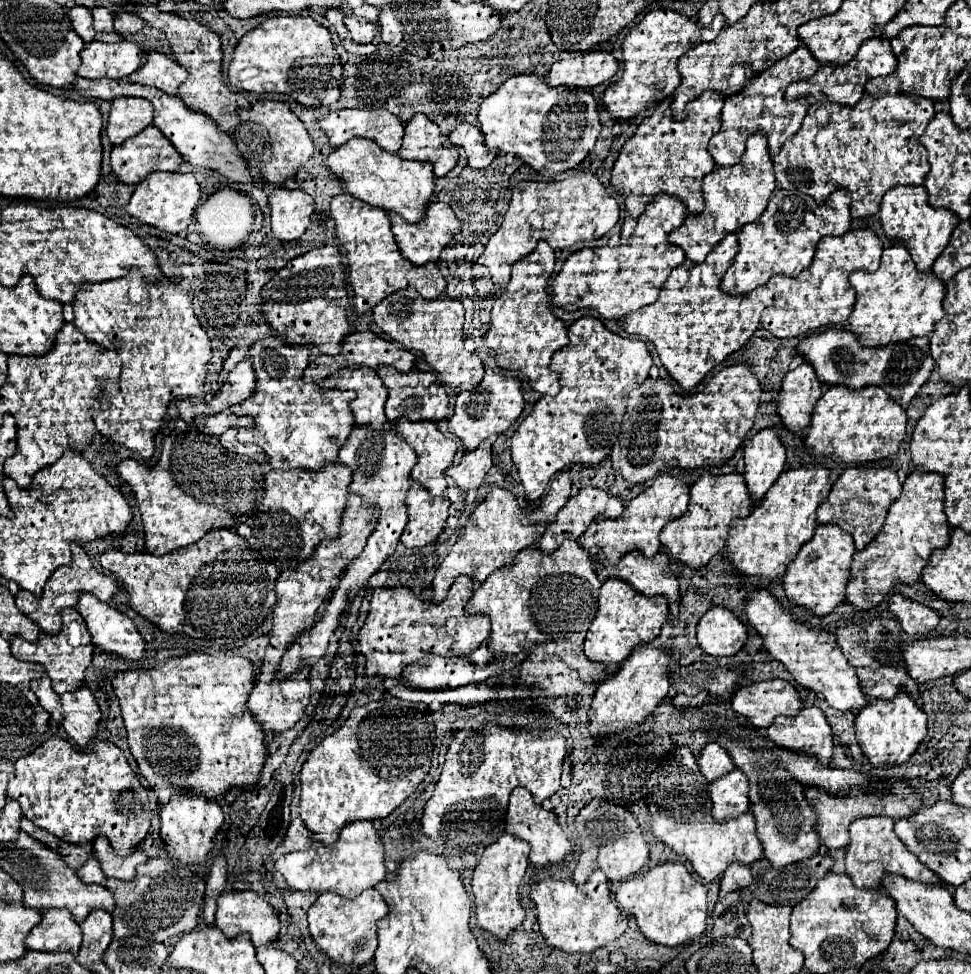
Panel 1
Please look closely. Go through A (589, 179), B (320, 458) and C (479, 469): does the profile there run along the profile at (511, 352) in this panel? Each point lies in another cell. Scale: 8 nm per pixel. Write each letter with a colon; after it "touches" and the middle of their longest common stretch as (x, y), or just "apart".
A: touches (528, 255)
B: apart
C: apart

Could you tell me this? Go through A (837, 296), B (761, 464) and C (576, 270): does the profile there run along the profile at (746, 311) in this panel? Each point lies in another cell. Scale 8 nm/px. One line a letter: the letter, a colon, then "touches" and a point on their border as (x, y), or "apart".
A: touches (769, 306)
B: apart
C: touches (658, 293)

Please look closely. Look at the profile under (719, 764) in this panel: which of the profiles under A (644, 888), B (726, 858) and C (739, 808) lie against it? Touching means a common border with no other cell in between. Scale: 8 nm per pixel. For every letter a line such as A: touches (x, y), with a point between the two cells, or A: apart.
A: apart
B: touches (701, 771)
C: touches (722, 775)

